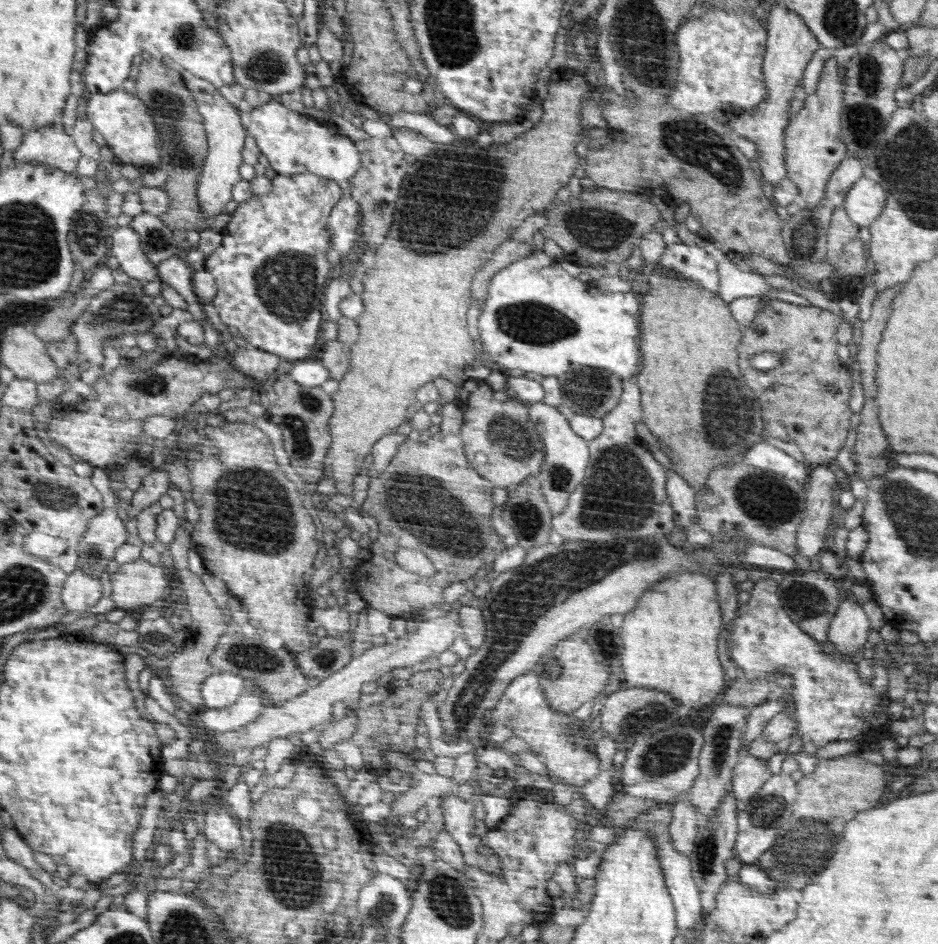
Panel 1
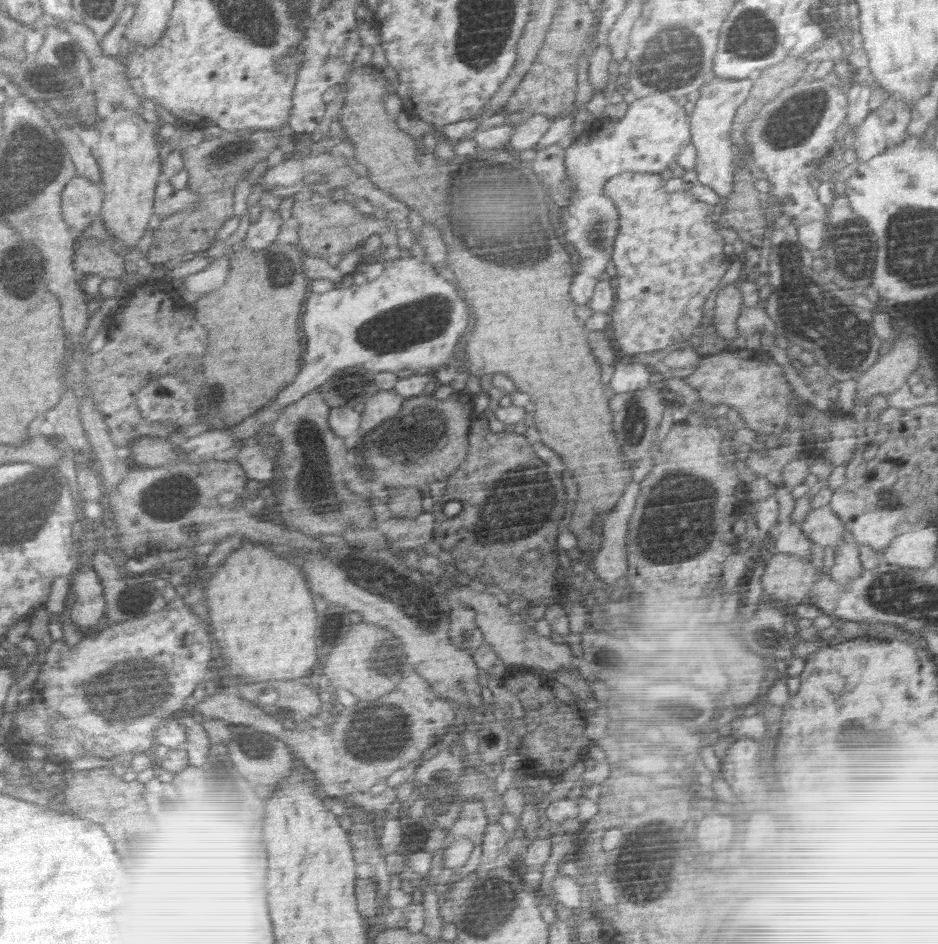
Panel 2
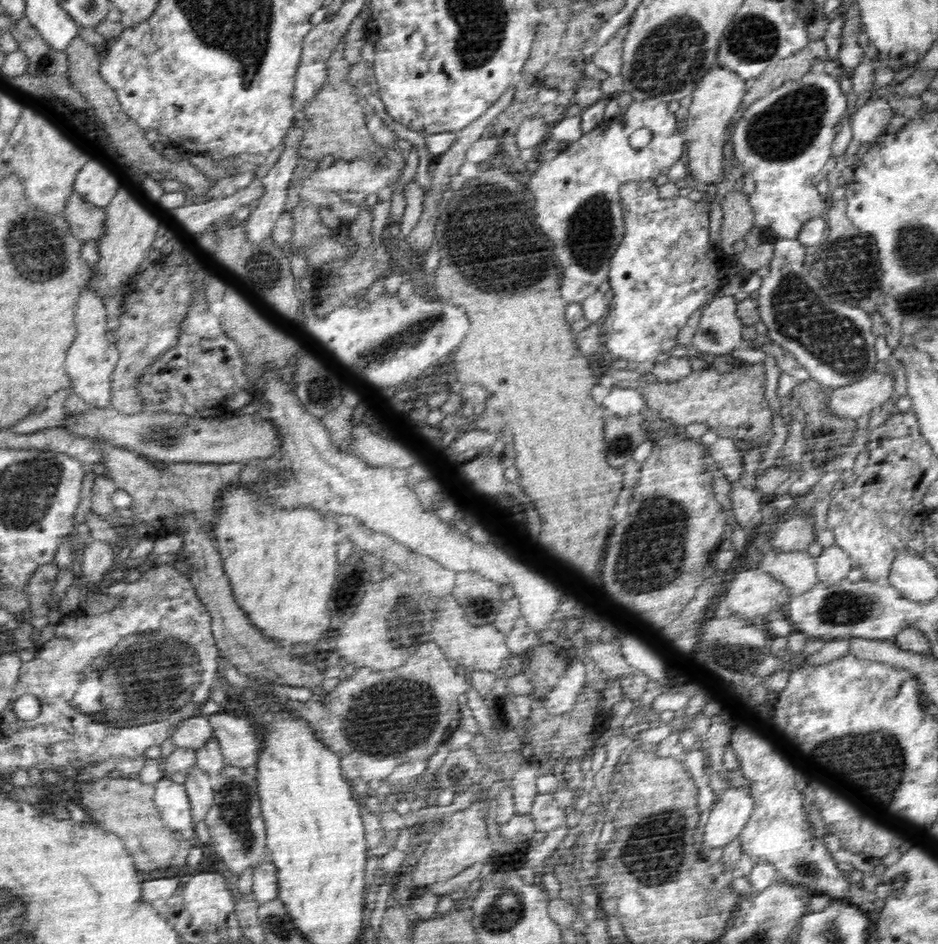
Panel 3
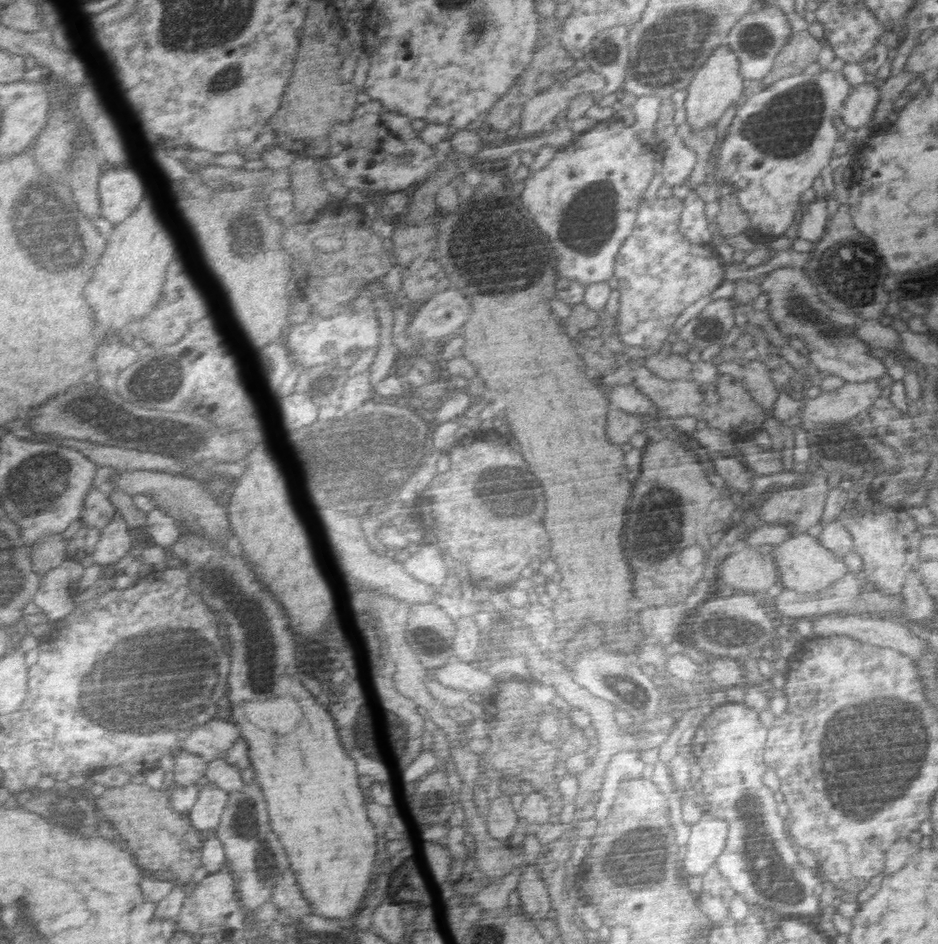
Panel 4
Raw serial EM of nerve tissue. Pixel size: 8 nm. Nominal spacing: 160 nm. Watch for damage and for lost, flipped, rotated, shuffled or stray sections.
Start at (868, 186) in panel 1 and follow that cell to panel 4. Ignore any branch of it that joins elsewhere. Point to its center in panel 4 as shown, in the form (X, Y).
(121, 190)

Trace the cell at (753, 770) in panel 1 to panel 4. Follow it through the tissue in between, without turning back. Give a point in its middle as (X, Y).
(204, 816)

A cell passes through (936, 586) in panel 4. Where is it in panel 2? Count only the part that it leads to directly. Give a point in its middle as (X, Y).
(916, 550)

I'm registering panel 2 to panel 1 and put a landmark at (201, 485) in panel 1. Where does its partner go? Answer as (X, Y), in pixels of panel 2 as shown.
(736, 485)

